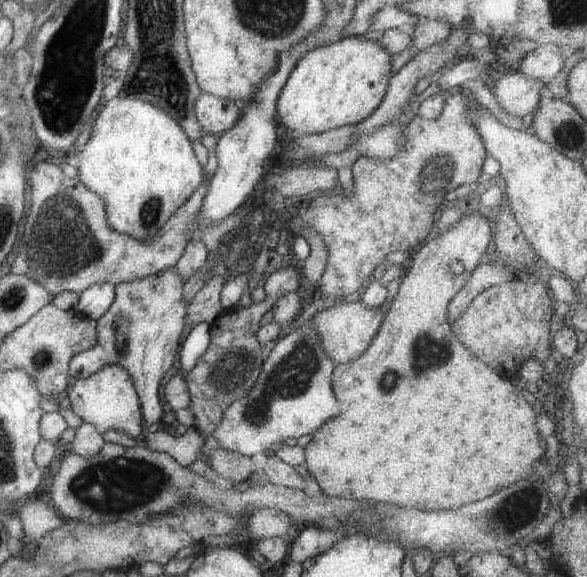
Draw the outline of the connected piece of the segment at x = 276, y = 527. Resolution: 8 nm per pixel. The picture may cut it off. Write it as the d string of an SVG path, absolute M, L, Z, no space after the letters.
M259 509L251 514L246 524L249 536L253 540L271 537L283 537L293 519L283 511L275 509Z

